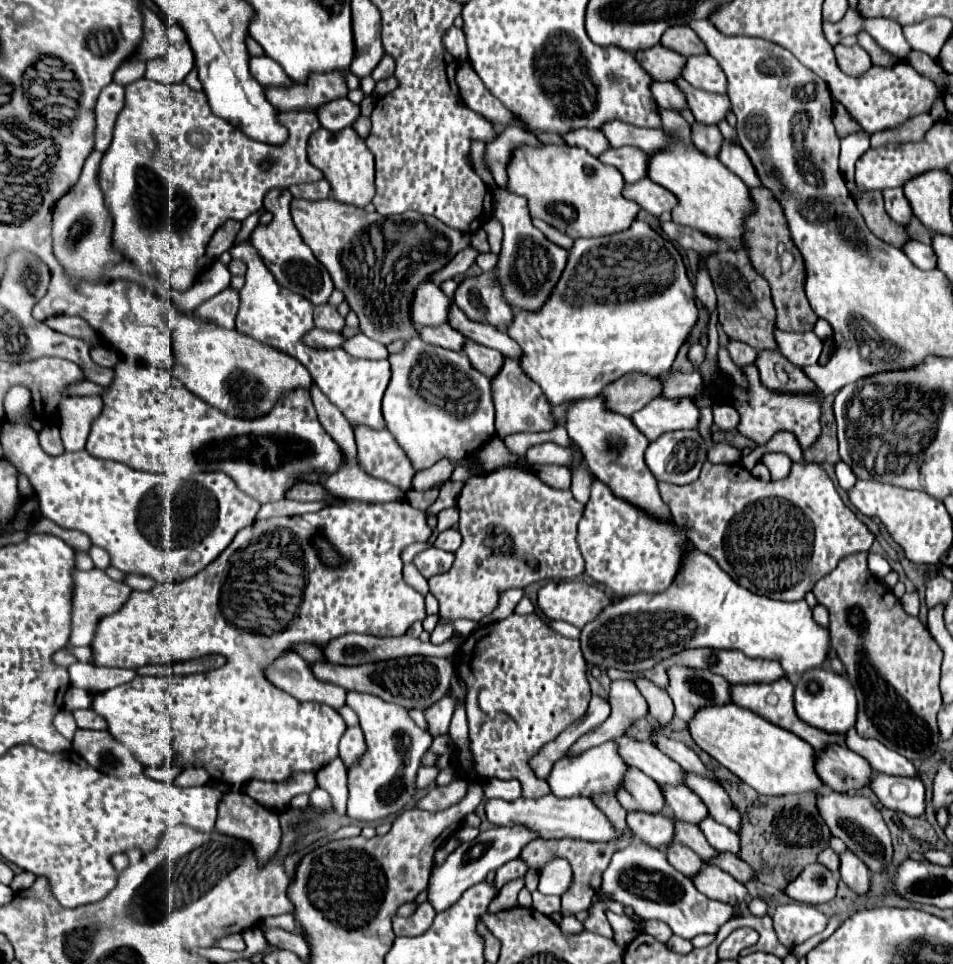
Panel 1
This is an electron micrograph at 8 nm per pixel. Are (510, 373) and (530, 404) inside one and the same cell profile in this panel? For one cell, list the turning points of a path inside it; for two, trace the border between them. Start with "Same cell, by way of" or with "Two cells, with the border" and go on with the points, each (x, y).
Same cell, by way of (524, 387)

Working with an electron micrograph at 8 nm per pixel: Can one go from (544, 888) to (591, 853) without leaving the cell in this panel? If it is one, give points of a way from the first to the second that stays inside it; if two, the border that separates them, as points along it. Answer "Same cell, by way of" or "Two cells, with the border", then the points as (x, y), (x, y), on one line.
Two cells, with the border (554, 857), (560, 856), (569, 860), (573, 869), (573, 885), (569, 888), (568, 892), (565, 892), (563, 897), (560, 897)

